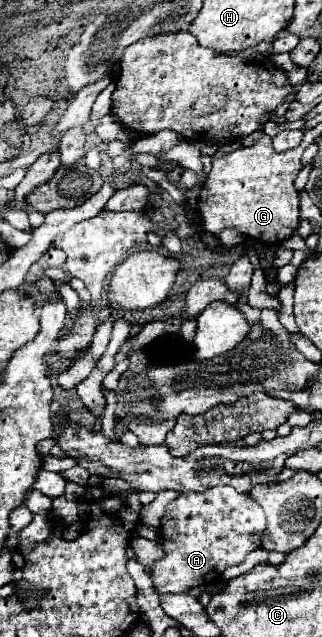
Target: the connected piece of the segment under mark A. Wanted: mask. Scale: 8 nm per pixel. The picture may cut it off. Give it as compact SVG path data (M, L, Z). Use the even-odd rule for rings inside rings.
M214 486L206 492L184 492L178 494L174 502L166 508L166 518L160 520L160 544L164 550L164 558L150 564L152 584L156 594L188 594L190 588L210 584L222 576L228 566L240 564L248 552L260 548L262 532L266 530L266 516L262 508L248 496L236 492L232 486ZM164 532L172 542L164 542Z

